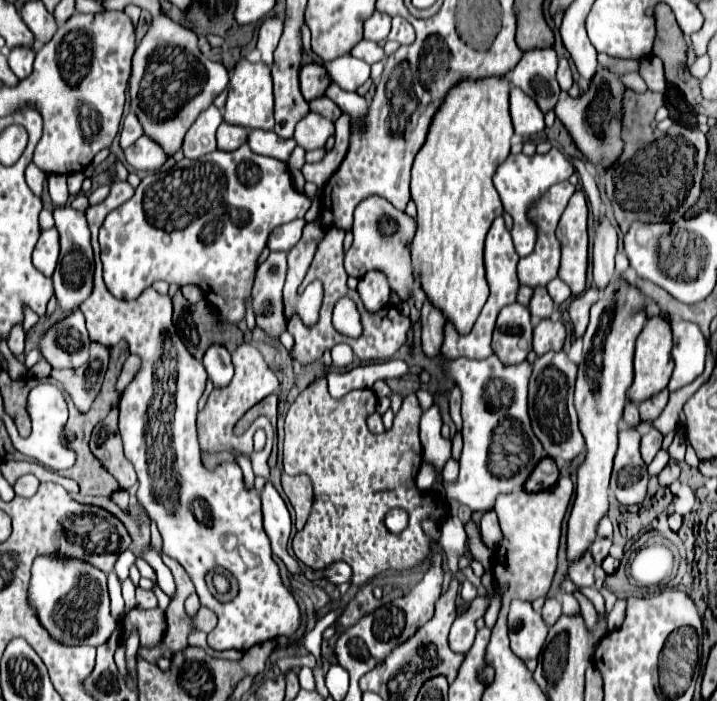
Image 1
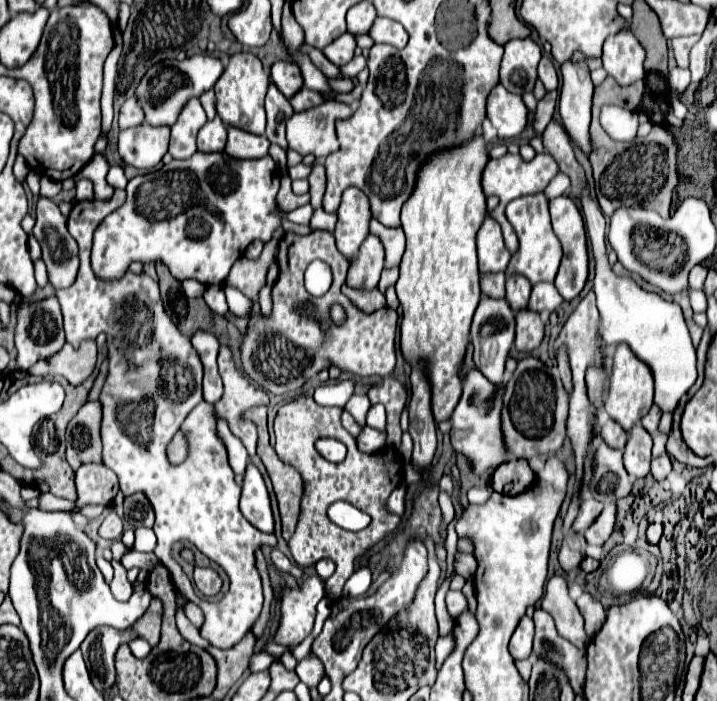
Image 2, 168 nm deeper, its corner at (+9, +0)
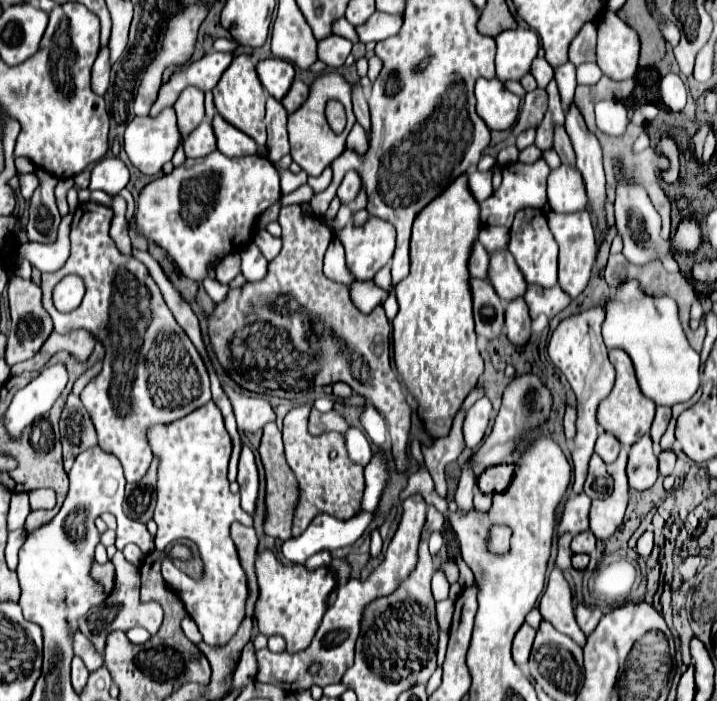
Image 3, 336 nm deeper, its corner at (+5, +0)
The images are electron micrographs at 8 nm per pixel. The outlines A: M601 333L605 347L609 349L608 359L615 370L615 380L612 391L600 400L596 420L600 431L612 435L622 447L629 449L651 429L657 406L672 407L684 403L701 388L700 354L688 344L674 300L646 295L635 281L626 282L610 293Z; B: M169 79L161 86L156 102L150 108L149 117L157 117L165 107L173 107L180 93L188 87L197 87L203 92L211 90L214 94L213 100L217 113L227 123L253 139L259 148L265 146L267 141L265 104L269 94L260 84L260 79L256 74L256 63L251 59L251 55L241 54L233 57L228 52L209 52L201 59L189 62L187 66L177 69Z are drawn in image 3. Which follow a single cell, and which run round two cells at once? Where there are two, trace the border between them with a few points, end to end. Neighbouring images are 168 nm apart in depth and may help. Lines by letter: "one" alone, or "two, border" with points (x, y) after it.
A: two, border (609, 349), (612, 347), (621, 348), (628, 355), (633, 365), (639, 391), (656, 406)
B: two, border (233, 57), (216, 84), (210, 89)

